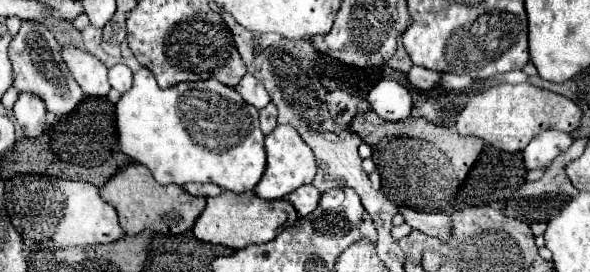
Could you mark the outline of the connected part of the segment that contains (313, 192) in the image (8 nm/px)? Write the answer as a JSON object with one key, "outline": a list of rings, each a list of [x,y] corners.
{"outline":[[[303,185],[287,195],[287,201],[297,209],[299,215],[309,215],[319,205],[319,191],[313,185]]]}

